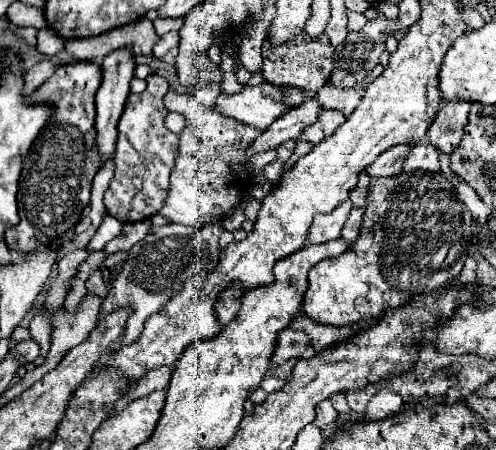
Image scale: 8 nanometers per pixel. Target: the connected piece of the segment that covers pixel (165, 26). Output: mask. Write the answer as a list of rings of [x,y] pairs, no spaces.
[[[159,17],[155,21],[155,31],[157,31],[159,37],[169,33],[169,31],[179,31],[183,27],[183,21],[185,21],[185,17],[177,17],[177,19],[163,19],[163,17]]]

